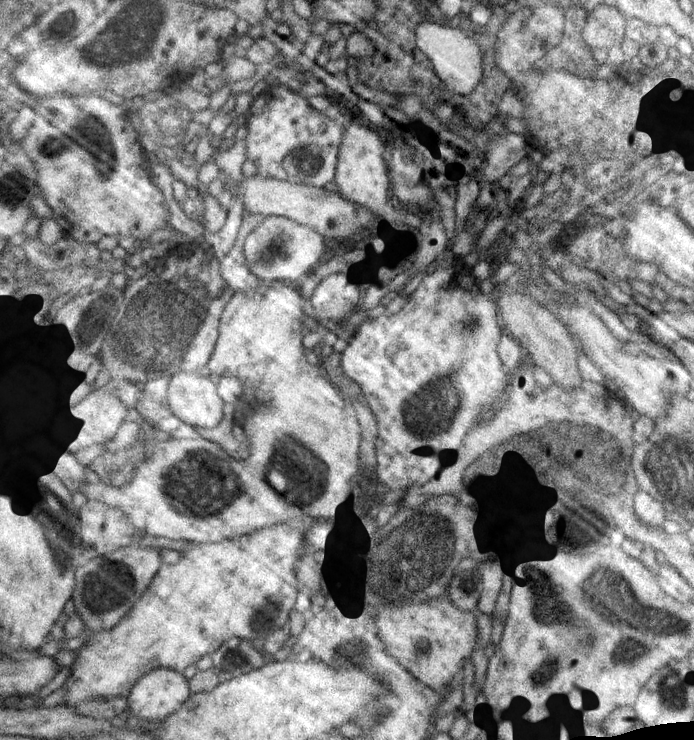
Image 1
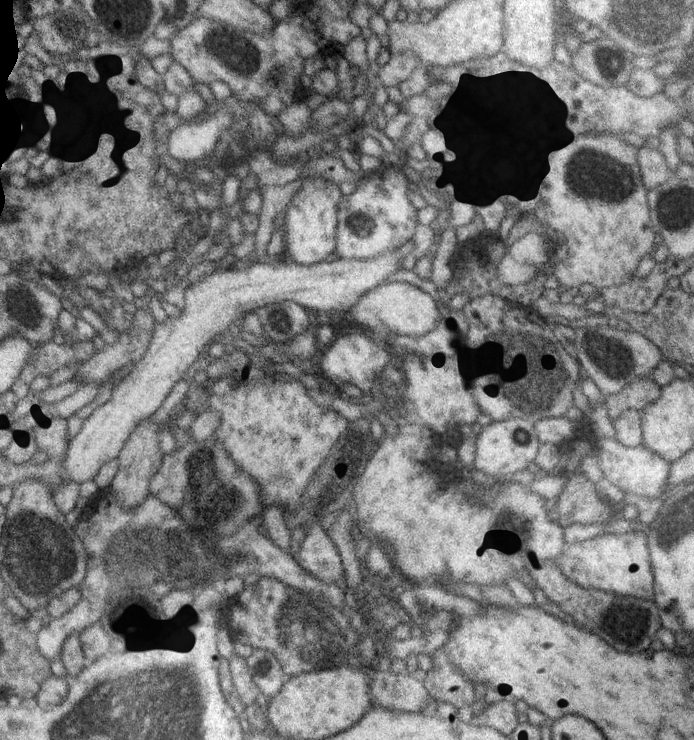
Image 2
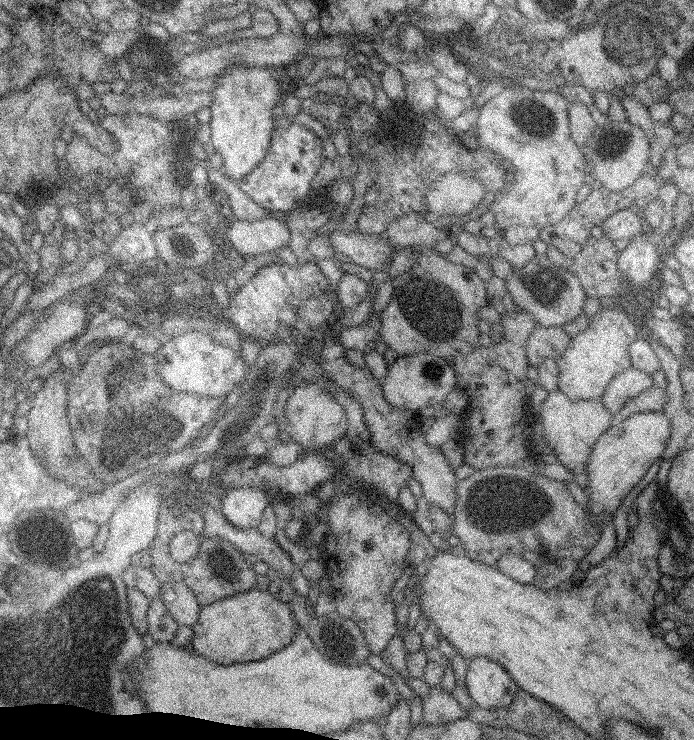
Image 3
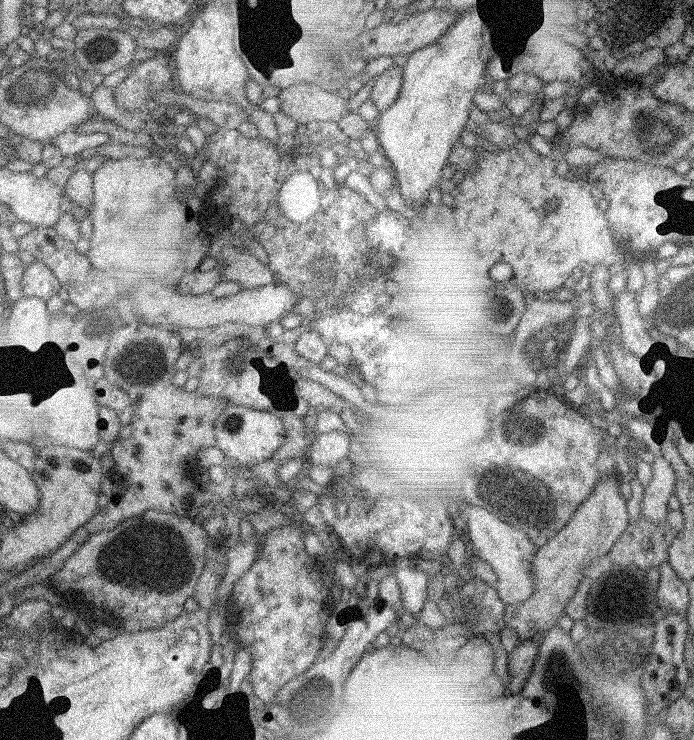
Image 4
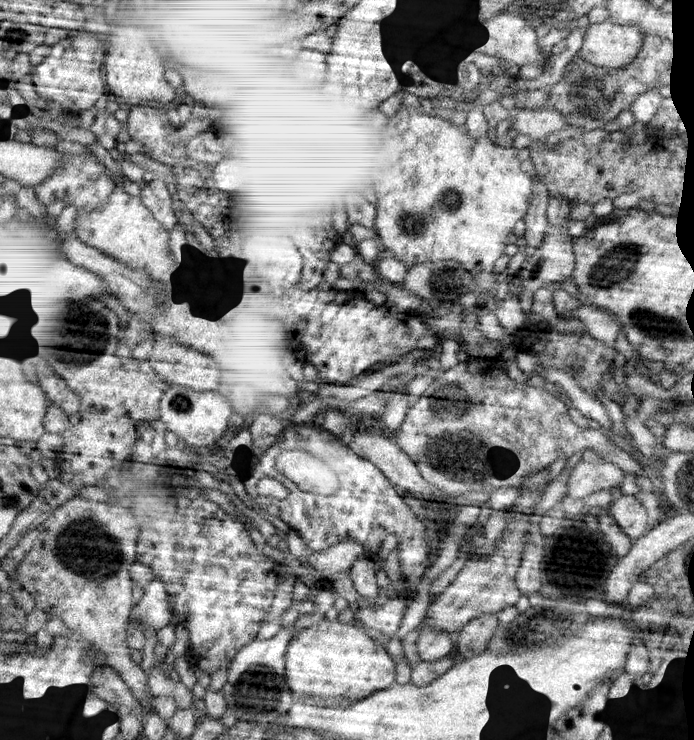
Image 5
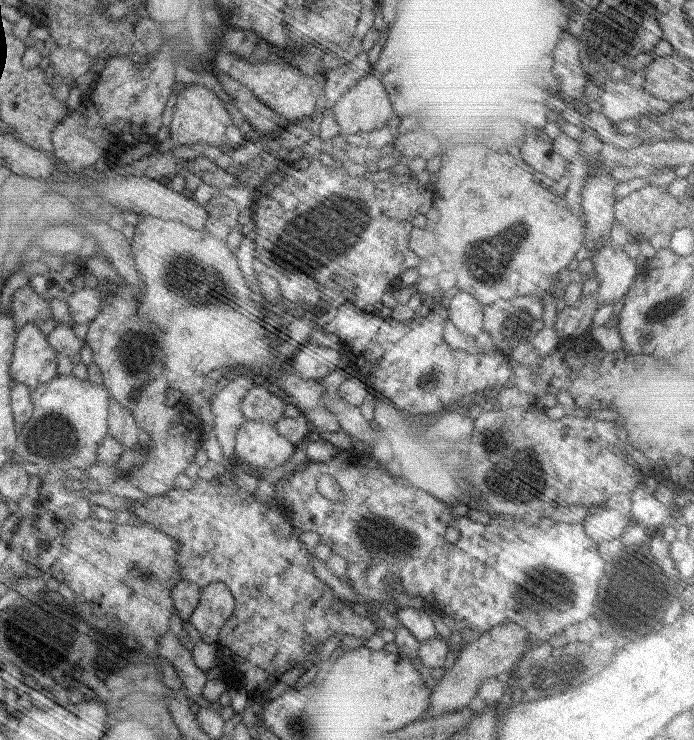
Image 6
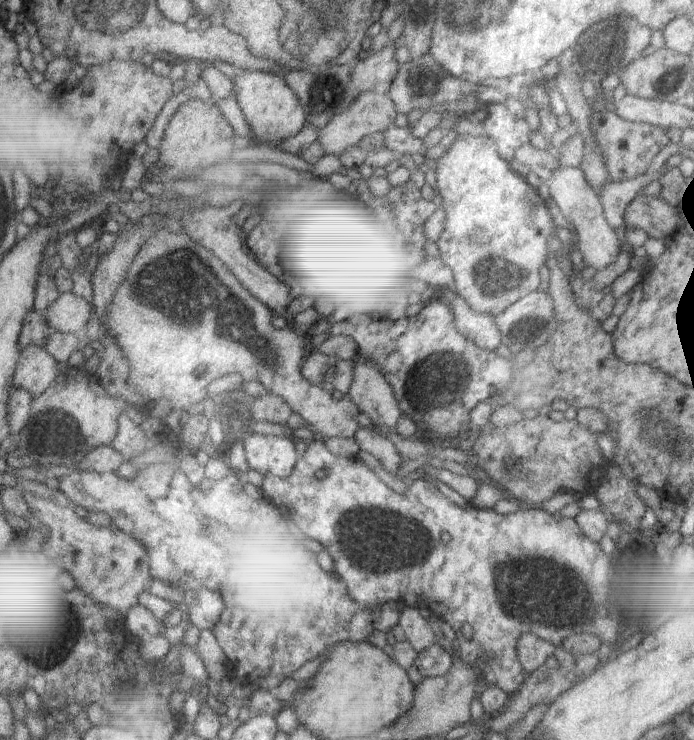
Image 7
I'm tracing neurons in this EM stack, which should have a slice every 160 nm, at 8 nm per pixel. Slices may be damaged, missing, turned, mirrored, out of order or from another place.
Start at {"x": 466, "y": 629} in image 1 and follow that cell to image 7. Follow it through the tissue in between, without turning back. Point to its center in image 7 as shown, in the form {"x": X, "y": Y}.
{"x": 358, "y": 690}

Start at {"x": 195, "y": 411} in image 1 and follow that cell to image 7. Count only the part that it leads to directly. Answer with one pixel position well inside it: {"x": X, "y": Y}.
{"x": 273, "y": 456}

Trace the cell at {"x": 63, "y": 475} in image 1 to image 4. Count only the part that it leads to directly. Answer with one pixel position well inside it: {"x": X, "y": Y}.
{"x": 1, "y": 423}

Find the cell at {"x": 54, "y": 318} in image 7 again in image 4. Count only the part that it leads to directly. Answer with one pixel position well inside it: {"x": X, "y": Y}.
{"x": 157, "y": 304}

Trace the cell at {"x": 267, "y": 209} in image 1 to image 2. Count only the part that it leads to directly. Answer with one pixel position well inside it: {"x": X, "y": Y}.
{"x": 212, "y": 303}

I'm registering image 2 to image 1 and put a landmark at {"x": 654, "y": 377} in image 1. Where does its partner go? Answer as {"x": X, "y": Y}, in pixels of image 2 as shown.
{"x": 46, "y": 480}

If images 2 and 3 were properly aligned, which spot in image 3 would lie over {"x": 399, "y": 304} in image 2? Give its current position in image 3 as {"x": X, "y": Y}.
{"x": 318, "y": 235}

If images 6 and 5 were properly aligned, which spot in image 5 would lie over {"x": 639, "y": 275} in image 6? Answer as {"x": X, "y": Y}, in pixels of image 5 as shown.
{"x": 575, "y": 238}

